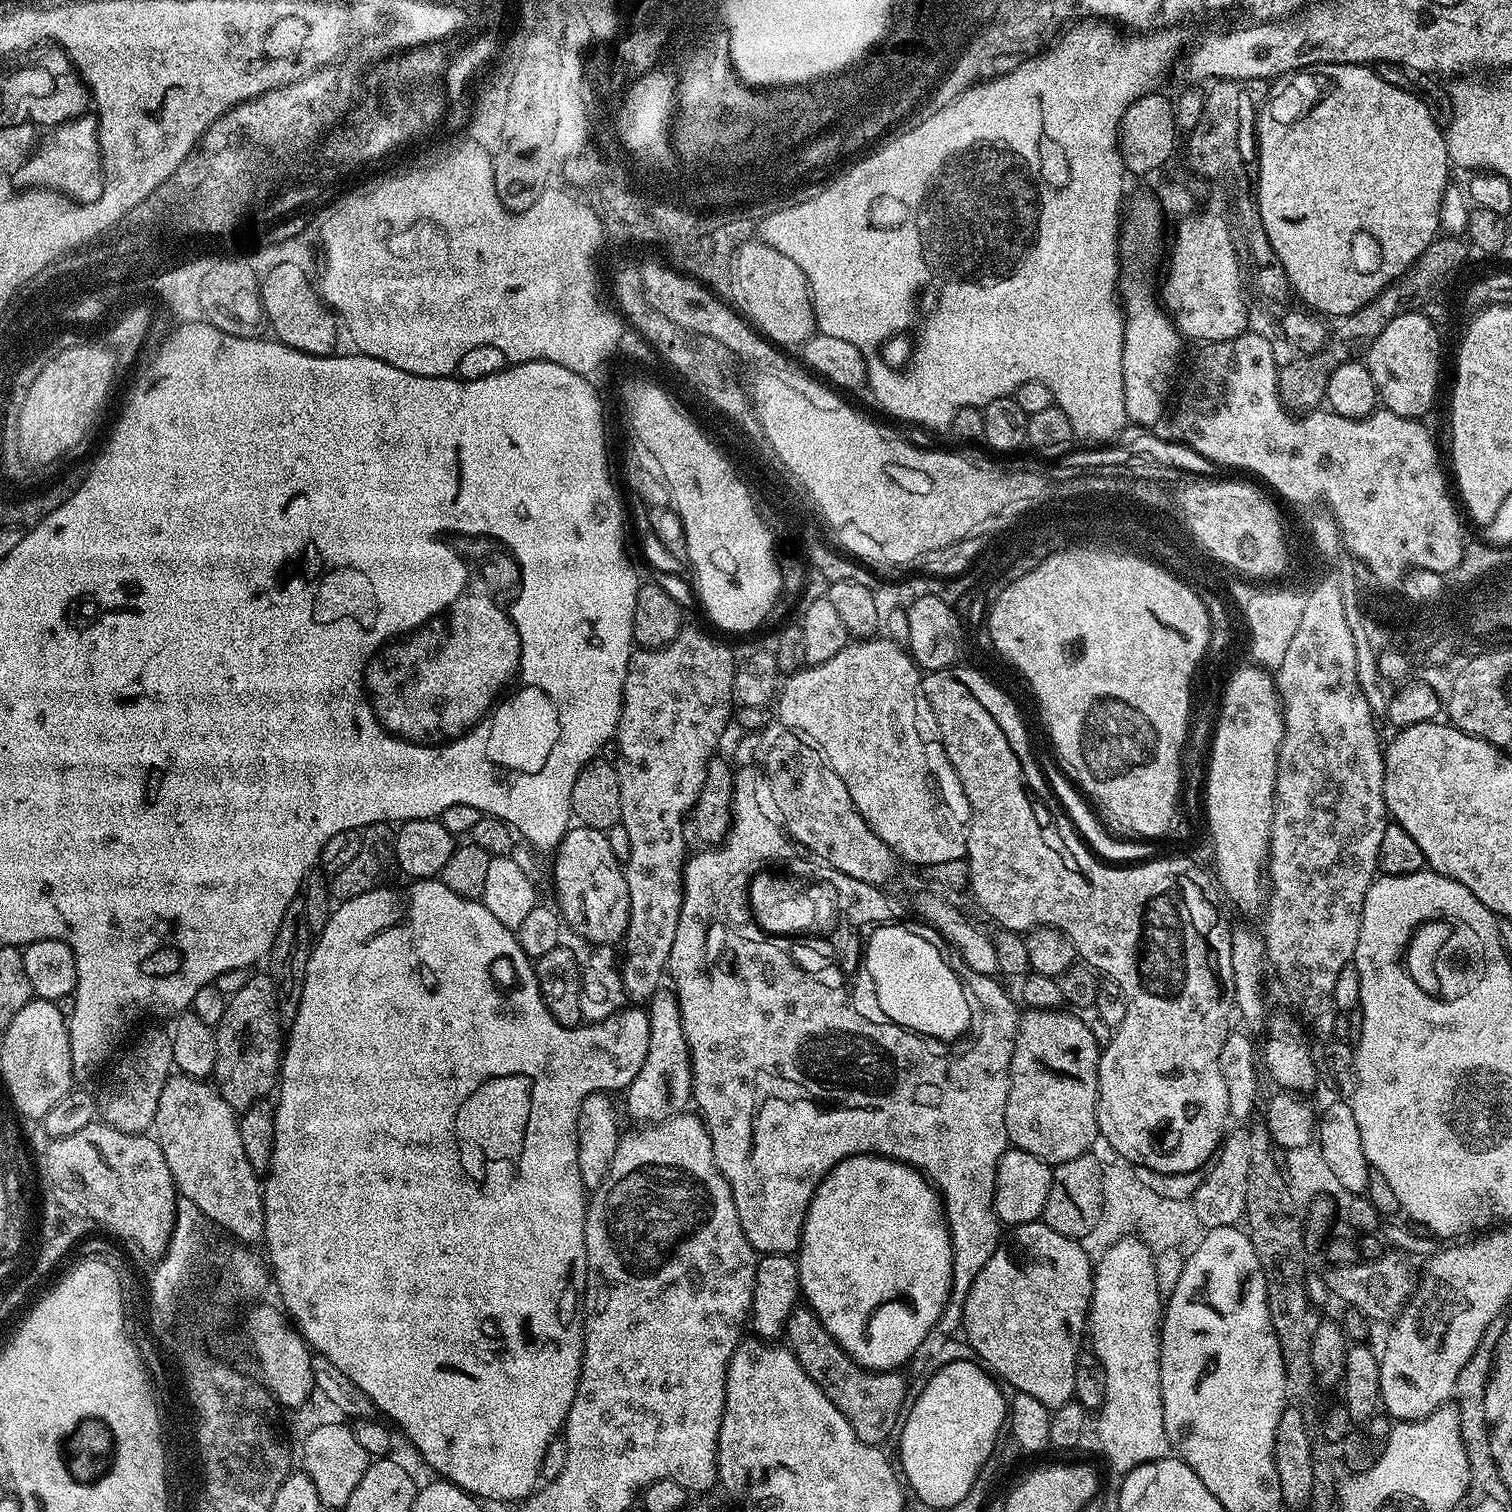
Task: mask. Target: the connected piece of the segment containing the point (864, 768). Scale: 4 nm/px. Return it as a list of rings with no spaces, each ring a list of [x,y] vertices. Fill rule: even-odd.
[[[891,638],[878,639],[853,639],[842,650],[838,650],[838,654],[834,654],[834,658],[830,658],[821,664],[805,666],[800,671],[791,673],[785,679],[788,681],[785,682],[784,680],[782,687],[779,689],[778,699],[774,704],[774,707],[776,706],[776,716],[788,727],[785,729],[796,734],[803,734],[815,747],[820,749],[824,759],[834,770],[834,774],[838,774],[838,778],[842,778],[842,782],[846,782],[846,786],[850,790],[850,798],[854,802],[858,814],[862,814],[862,818],[870,826],[870,830],[874,830],[874,834],[878,834],[878,838],[882,838],[882,842],[886,842],[886,846],[892,848],[892,852],[897,858],[901,861],[909,860],[910,863],[916,864],[916,866],[965,858],[968,850],[965,825],[963,823],[960,825],[955,810],[940,797],[940,792],[936,789],[936,780],[932,777],[931,770],[928,769],[928,752],[924,749],[924,740],[920,737],[919,726],[916,725],[916,696],[918,700],[918,689],[922,684],[922,669],[912,659],[911,652],[903,643]]]

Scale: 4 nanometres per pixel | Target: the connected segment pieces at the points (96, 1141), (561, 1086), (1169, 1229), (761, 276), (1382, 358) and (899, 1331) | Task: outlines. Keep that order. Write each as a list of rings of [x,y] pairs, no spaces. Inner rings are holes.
[[[93,1122],[74,1134],[66,1134],[66,1138],[47,1141],[48,1149],[44,1152],[42,1172],[47,1177],[52,1168],[90,1168],[92,1182],[90,1200],[98,1202],[98,1226],[101,1229],[109,1228],[116,1236],[121,1236],[124,1242],[136,1242],[141,1247],[143,1259],[155,1262],[164,1255],[174,1230],[176,1221],[176,1201],[178,1193],[176,1183],[170,1174],[170,1166],[166,1166],[166,1154],[162,1154],[160,1143],[151,1135],[139,1132],[123,1132],[114,1126],[103,1122]]]
[[[433,878],[433,879],[430,879],[430,880],[416,880],[416,881],[415,881],[415,882],[412,882],[412,883],[409,883],[409,884],[412,884],[412,885],[410,885],[410,886],[409,886],[409,888],[404,888],[404,889],[402,889],[402,890],[401,890],[401,892],[399,892],[399,890],[398,890],[398,889],[396,889],[396,888],[392,888],[392,887],[393,887],[393,886],[385,886],[385,887],[382,887],[382,888],[375,888],[375,889],[374,889],[374,890],[370,890],[370,891],[369,891],[369,892],[367,892],[367,893],[366,893],[366,894],[358,894],[358,898],[350,898],[350,899],[349,899],[349,900],[342,900],[342,901],[339,901],[339,903],[337,903],[337,904],[336,904],[336,905],[335,905],[335,907],[333,907],[333,909],[332,909],[332,916],[331,916],[331,917],[330,917],[330,918],[329,918],[329,921],[328,921],[328,922],[326,922],[326,926],[325,926],[325,929],[324,929],[324,930],[322,930],[322,931],[321,931],[321,932],[320,932],[320,934],[319,934],[319,935],[317,935],[317,936],[316,936],[316,937],[315,937],[315,940],[314,940],[314,943],[313,943],[313,946],[312,946],[312,953],[311,953],[311,954],[309,954],[309,964],[308,964],[308,965],[307,965],[307,966],[306,966],[306,974],[305,974],[305,985],[304,985],[304,986],[303,986],[303,987],[302,987],[302,1000],[301,1000],[301,1005],[300,1005],[300,1006],[298,1006],[298,1012],[297,1012],[297,1016],[296,1016],[296,1017],[295,1017],[295,1018],[294,1018],[294,1020],[293,1020],[293,1021],[292,1021],[292,1023],[291,1023],[291,1024],[290,1024],[290,1030],[292,1030],[292,1033],[291,1033],[291,1032],[290,1032],[290,1031],[289,1031],[289,1032],[288,1032],[288,1033],[287,1033],[287,1036],[286,1036],[286,1047],[285,1047],[285,1049],[284,1049],[284,1051],[283,1051],[283,1053],[282,1053],[282,1059],[281,1059],[281,1061],[280,1061],[280,1075],[279,1075],[279,1077],[278,1077],[278,1093],[279,1093],[279,1092],[280,1092],[280,1101],[278,1101],[278,1100],[276,1100],[276,1101],[275,1101],[275,1104],[274,1104],[274,1105],[275,1105],[275,1111],[276,1111],[276,1117],[275,1117],[275,1118],[274,1118],[274,1142],[273,1142],[273,1156],[272,1156],[272,1163],[271,1163],[271,1164],[270,1164],[270,1165],[269,1165],[269,1167],[268,1167],[268,1169],[267,1169],[267,1171],[266,1171],[266,1179],[265,1179],[265,1180],[264,1180],[264,1181],[263,1181],[263,1184],[262,1184],[262,1191],[263,1191],[263,1194],[264,1194],[264,1238],[263,1238],[263,1241],[262,1241],[262,1244],[263,1244],[263,1247],[265,1247],[265,1246],[266,1246],[266,1247],[268,1247],[268,1260],[269,1260],[269,1261],[268,1261],[268,1260],[267,1260],[267,1263],[268,1263],[268,1264],[269,1264],[269,1265],[270,1265],[270,1276],[273,1276],[273,1278],[274,1278],[274,1279],[276,1279],[276,1288],[277,1288],[277,1290],[278,1290],[278,1291],[280,1291],[280,1300],[281,1300],[281,1301],[280,1301],[280,1300],[279,1300],[279,1303],[280,1303],[280,1304],[281,1304],[281,1305],[282,1305],[282,1308],[283,1308],[283,1311],[284,1311],[284,1312],[285,1312],[285,1313],[287,1313],[287,1315],[288,1315],[288,1316],[289,1316],[289,1317],[290,1317],[290,1319],[291,1319],[291,1321],[292,1321],[292,1323],[293,1323],[293,1324],[294,1324],[294,1325],[295,1325],[295,1326],[296,1326],[296,1328],[298,1328],[298,1329],[299,1329],[299,1332],[300,1332],[300,1333],[301,1333],[301,1335],[303,1335],[303,1336],[304,1336],[304,1339],[306,1339],[306,1341],[307,1341],[307,1343],[308,1343],[308,1344],[309,1344],[309,1345],[311,1345],[311,1347],[312,1347],[312,1348],[313,1348],[313,1349],[315,1349],[315,1351],[316,1351],[316,1352],[317,1352],[317,1353],[319,1353],[319,1355],[322,1355],[322,1356],[325,1356],[325,1358],[327,1358],[327,1359],[328,1359],[328,1360],[329,1360],[329,1361],[330,1361],[330,1362],[334,1362],[334,1366],[338,1366],[338,1370],[342,1370],[342,1374],[346,1374],[346,1378],[350,1378],[350,1382],[354,1382],[354,1386],[358,1386],[358,1390],[362,1390],[362,1394],[366,1394],[366,1395],[367,1395],[367,1396],[368,1396],[368,1397],[369,1397],[369,1398],[370,1398],[370,1399],[372,1399],[372,1401],[373,1401],[373,1402],[374,1402],[374,1406],[375,1406],[375,1407],[376,1407],[376,1410],[377,1410],[377,1413],[380,1413],[380,1414],[383,1414],[383,1412],[385,1412],[385,1414],[386,1414],[386,1415],[388,1415],[388,1416],[389,1416],[389,1418],[388,1418],[388,1417],[387,1417],[387,1419],[388,1419],[388,1420],[389,1420],[389,1421],[391,1421],[391,1423],[392,1423],[392,1424],[393,1424],[393,1425],[395,1425],[395,1424],[394,1424],[394,1423],[396,1423],[396,1424],[397,1424],[397,1426],[398,1426],[398,1427],[400,1427],[400,1428],[401,1428],[401,1430],[402,1430],[402,1431],[404,1431],[404,1436],[405,1436],[405,1438],[406,1438],[406,1439],[408,1439],[408,1440],[409,1440],[409,1442],[410,1442],[410,1443],[412,1443],[412,1444],[413,1444],[413,1446],[414,1446],[414,1447],[416,1447],[416,1452],[417,1452],[417,1454],[418,1454],[418,1455],[420,1455],[420,1456],[421,1456],[421,1458],[422,1458],[422,1459],[424,1459],[424,1460],[425,1460],[425,1462],[426,1462],[426,1463],[428,1463],[428,1464],[429,1464],[429,1466],[430,1466],[430,1467],[432,1467],[432,1468],[433,1468],[433,1470],[434,1470],[434,1471],[436,1471],[436,1473],[435,1473],[435,1475],[436,1475],[436,1476],[437,1476],[437,1477],[440,1477],[440,1478],[443,1478],[443,1479],[445,1479],[445,1480],[447,1480],[447,1481],[448,1481],[448,1483],[449,1483],[449,1484],[454,1484],[454,1485],[456,1485],[456,1487],[457,1487],[457,1488],[461,1488],[461,1490],[462,1490],[462,1491],[464,1491],[464,1492],[468,1492],[468,1493],[470,1493],[470,1495],[472,1495],[472,1496],[474,1496],[474,1497],[477,1497],[477,1498],[479,1498],[479,1499],[480,1499],[480,1500],[481,1500],[481,1501],[484,1501],[484,1502],[489,1502],[489,1501],[488,1501],[488,1500],[516,1500],[516,1501],[515,1501],[515,1502],[520,1502],[520,1501],[523,1501],[523,1500],[524,1500],[524,1499],[525,1499],[525,1498],[527,1498],[527,1497],[529,1497],[529,1496],[531,1496],[531,1495],[532,1495],[532,1493],[533,1493],[533,1491],[534,1491],[534,1489],[535,1489],[535,1488],[536,1488],[536,1487],[537,1487],[537,1484],[538,1484],[538,1481],[539,1481],[539,1480],[540,1480],[540,1479],[541,1479],[541,1475],[540,1475],[540,1467],[541,1467],[541,1466],[542,1466],[542,1454],[546,1454],[546,1446],[550,1446],[550,1442],[551,1442],[551,1441],[552,1441],[552,1440],[554,1440],[554,1439],[557,1439],[557,1437],[559,1437],[559,1436],[560,1436],[560,1435],[561,1435],[561,1432],[562,1432],[562,1429],[563,1429],[563,1427],[564,1427],[564,1423],[565,1423],[565,1422],[566,1422],[566,1418],[567,1418],[567,1417],[568,1417],[568,1415],[569,1415],[569,1414],[570,1414],[570,1406],[571,1406],[571,1405],[572,1405],[572,1403],[573,1403],[573,1402],[574,1402],[574,1394],[575,1394],[575,1393],[576,1393],[576,1391],[577,1391],[577,1390],[578,1390],[578,1382],[579,1382],[579,1381],[580,1381],[580,1367],[581,1367],[581,1366],[582,1366],[582,1358],[583,1358],[583,1357],[584,1357],[584,1309],[583,1309],[583,1307],[582,1307],[582,1301],[583,1301],[583,1298],[584,1298],[584,1283],[585,1283],[585,1282],[586,1282],[586,1270],[587,1270],[587,1269],[588,1269],[588,1263],[587,1263],[587,1262],[586,1262],[586,1242],[585,1242],[585,1241],[584,1241],[584,1213],[585,1213],[585,1211],[586,1211],[586,1189],[585,1189],[585,1187],[584,1187],[584,1183],[583,1183],[583,1182],[582,1182],[582,1174],[578,1174],[578,1130],[577,1130],[577,1129],[576,1129],[576,1123],[577,1123],[577,1122],[578,1122],[578,1110],[579,1110],[579,1109],[580,1109],[580,1107],[581,1107],[581,1106],[582,1106],[582,1102],[583,1102],[583,1101],[584,1101],[584,1100],[585,1100],[585,1099],[586,1099],[586,1098],[587,1098],[587,1096],[588,1096],[588,1095],[589,1095],[589,1094],[590,1094],[590,1093],[592,1093],[592,1092],[599,1092],[599,1091],[601,1091],[601,1088],[602,1088],[602,1085],[603,1085],[603,1087],[604,1087],[604,1088],[605,1088],[605,1089],[608,1089],[608,1090],[613,1090],[613,1089],[612,1089],[612,1088],[620,1088],[620,1090],[624,1090],[624,1089],[627,1089],[627,1086],[628,1086],[628,1084],[629,1084],[629,1083],[630,1083],[630,1082],[634,1082],[634,1078],[635,1078],[635,1077],[636,1077],[636,1075],[637,1075],[637,1074],[638,1074],[638,1070],[642,1070],[642,1062],[646,1062],[646,1050],[647,1050],[647,1049],[649,1049],[649,1047],[650,1047],[650,1018],[649,1018],[649,1017],[648,1017],[648,1014],[647,1014],[647,1011],[645,1011],[645,1009],[644,1009],[644,1008],[643,1008],[643,1007],[640,1007],[640,1006],[628,1006],[628,1007],[625,1007],[625,1008],[624,1008],[624,1009],[623,1009],[623,1010],[620,1010],[620,1011],[618,1011],[618,1012],[616,1012],[616,1014],[615,1014],[615,1015],[612,1015],[612,1016],[610,1016],[610,1017],[608,1017],[608,1018],[606,1018],[606,1019],[605,1019],[605,1020],[604,1020],[604,1021],[602,1021],[602,1022],[600,1022],[600,1023],[597,1023],[597,1024],[596,1024],[596,1025],[595,1025],[595,1026],[588,1026],[588,1027],[584,1027],[584,1026],[580,1026],[580,1027],[577,1027],[577,1028],[576,1028],[576,1029],[575,1029],[575,1030],[569,1030],[569,1029],[566,1029],[566,1028],[564,1028],[564,1027],[563,1027],[563,1026],[562,1026],[562,1025],[560,1025],[560,1024],[559,1024],[559,1023],[558,1023],[558,1022],[556,1022],[556,1021],[555,1021],[555,1020],[554,1020],[554,1018],[553,1018],[553,1017],[552,1017],[552,1016],[551,1016],[551,1014],[550,1014],[550,1010],[548,1010],[548,1009],[547,1009],[547,1008],[546,1008],[546,1002],[544,1002],[544,1001],[543,1001],[543,996],[542,996],[542,994],[541,994],[541,993],[540,993],[540,988],[539,988],[539,980],[538,980],[538,978],[537,978],[537,977],[536,977],[536,969],[535,969],[535,967],[534,967],[534,964],[533,964],[533,961],[532,961],[532,960],[531,960],[531,959],[529,959],[529,956],[528,956],[528,955],[527,955],[527,953],[525,953],[525,952],[524,952],[524,950],[523,950],[523,948],[522,948],[522,946],[521,946],[521,945],[520,945],[520,944],[519,944],[519,938],[518,938],[518,936],[517,936],[517,933],[516,933],[516,932],[515,932],[515,931],[513,931],[513,929],[511,929],[511,928],[507,928],[507,927],[506,927],[506,926],[502,926],[502,922],[498,922],[498,918],[494,918],[494,914],[490,914],[490,910],[486,910],[486,906],[485,906],[485,905],[484,905],[484,903],[483,903],[483,902],[481,902],[481,901],[480,901],[480,900],[467,900],[467,899],[466,899],[466,898],[462,898],[462,897],[461,897],[461,896],[459,896],[459,895],[458,895],[458,894],[454,894],[454,890],[450,890],[450,889],[449,889],[449,888],[448,888],[448,887],[447,887],[447,886],[445,886],[445,884],[443,884],[443,882],[441,882],[441,880],[440,880],[440,879],[439,879],[439,878]]]
[[[1098,1136],[1090,1149],[1098,1159],[1101,1171],[1102,1214],[1090,1232],[1083,1236],[1081,1244],[1088,1256],[1098,1258],[1121,1237],[1131,1234],[1144,1235],[1145,1241],[1155,1249],[1176,1247],[1189,1249],[1195,1238],[1205,1237],[1213,1227],[1201,1220],[1197,1201],[1189,1198],[1180,1203],[1160,1197],[1140,1181],[1137,1169],[1124,1156],[1118,1154],[1105,1138]],[[1145,1232],[1145,1233],[1144,1233]]]
[[[758,239],[738,248],[737,258],[741,283],[736,288],[748,310],[747,319],[776,346],[803,345],[817,331],[816,309],[806,274],[802,274],[786,254]]]
[[[1423,311],[1407,312],[1394,318],[1394,322],[1390,322],[1390,326],[1378,334],[1374,346],[1370,346],[1366,363],[1374,378],[1379,403],[1394,414],[1419,420],[1427,417],[1427,412],[1431,410],[1436,400],[1436,387],[1440,384],[1440,336],[1436,332],[1439,332],[1437,325]]]
[[[848,1156],[828,1171],[806,1210],[800,1235],[798,1263],[800,1291],[807,1307],[812,1309],[812,1313],[836,1342],[844,1347],[844,1353],[853,1356],[862,1367],[870,1369],[871,1372],[891,1372],[899,1369],[899,1364],[906,1363],[923,1346],[928,1331],[931,1333],[935,1329],[944,1308],[948,1305],[948,1295],[952,1292],[952,1239],[948,1233],[942,1197],[928,1177],[917,1168],[911,1168],[909,1164],[891,1160],[888,1156]]]

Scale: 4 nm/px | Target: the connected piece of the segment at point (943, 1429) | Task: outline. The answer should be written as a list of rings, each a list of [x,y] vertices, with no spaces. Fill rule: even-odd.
[[[952,1360],[942,1365],[925,1382],[912,1409],[910,1404],[898,1432],[903,1479],[906,1484],[908,1479],[911,1495],[939,1510],[966,1497],[986,1458],[995,1450],[1008,1419],[1009,1401],[1005,1400],[1001,1385],[972,1360]]]

